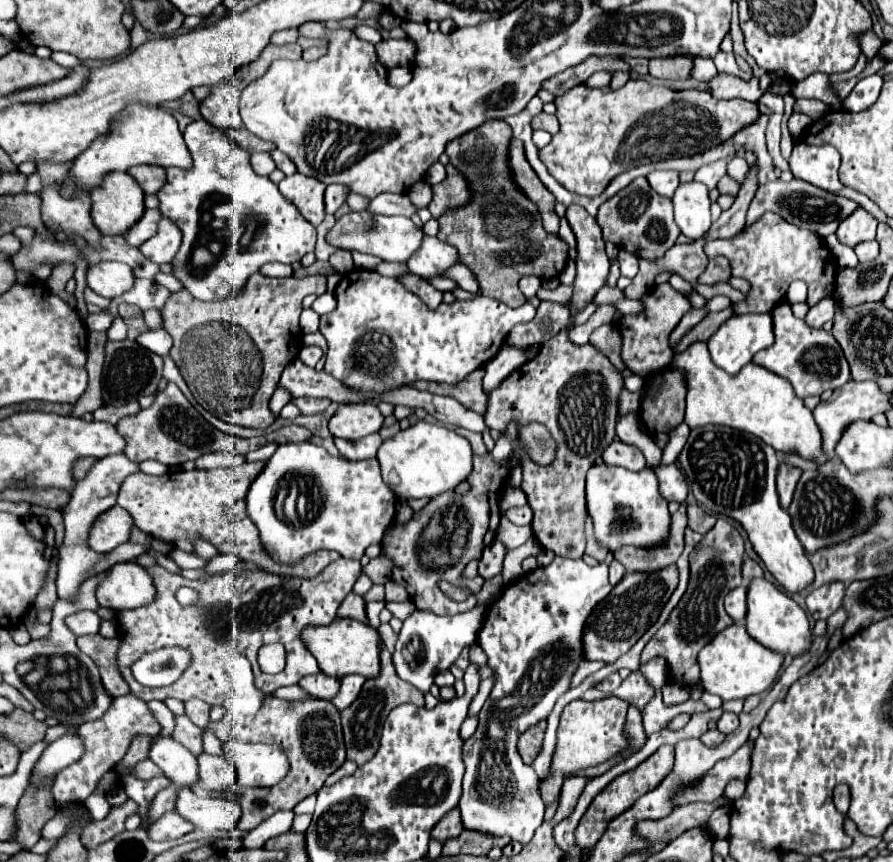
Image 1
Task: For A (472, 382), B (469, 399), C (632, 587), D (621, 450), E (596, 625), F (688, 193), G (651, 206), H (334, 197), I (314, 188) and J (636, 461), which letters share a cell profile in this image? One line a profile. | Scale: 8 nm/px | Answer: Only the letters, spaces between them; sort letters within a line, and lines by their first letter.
A B
C E
D J
F
G
H
I

